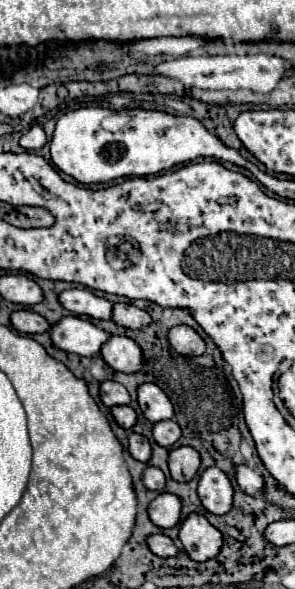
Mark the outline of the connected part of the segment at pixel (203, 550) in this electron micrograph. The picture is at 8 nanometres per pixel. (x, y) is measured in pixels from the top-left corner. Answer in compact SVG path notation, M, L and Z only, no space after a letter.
M190 514L182 522L180 540L184 552L196 562L206 562L218 556L224 546L224 538L220 530L214 528L202 514Z

